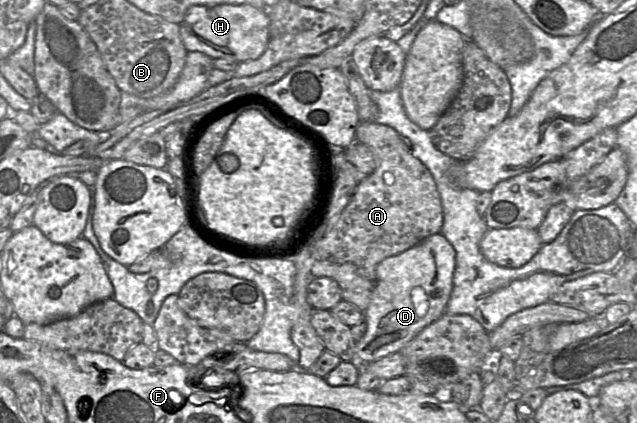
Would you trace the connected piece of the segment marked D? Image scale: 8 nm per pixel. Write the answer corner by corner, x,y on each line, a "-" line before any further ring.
441,233
433,234
406,251
385,258
376,269
376,283
369,306
364,311
366,333
356,344
356,361
367,364
400,350
424,328
438,320
444,313
453,290
456,268
456,251

